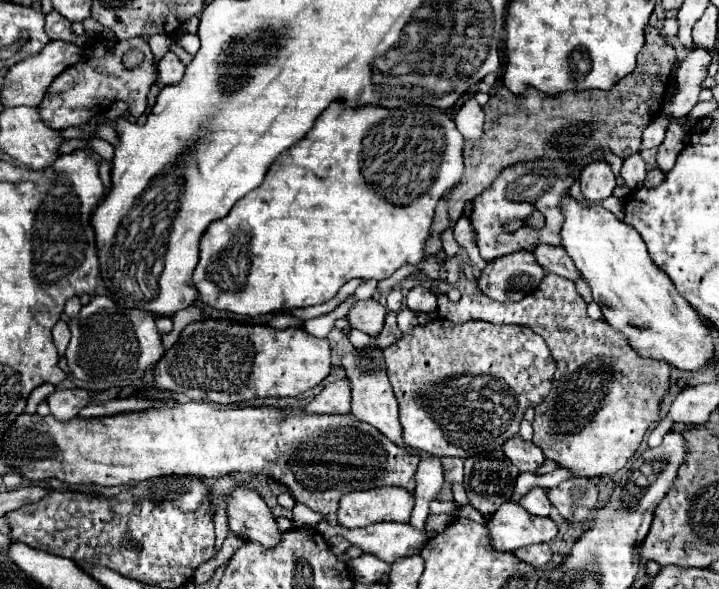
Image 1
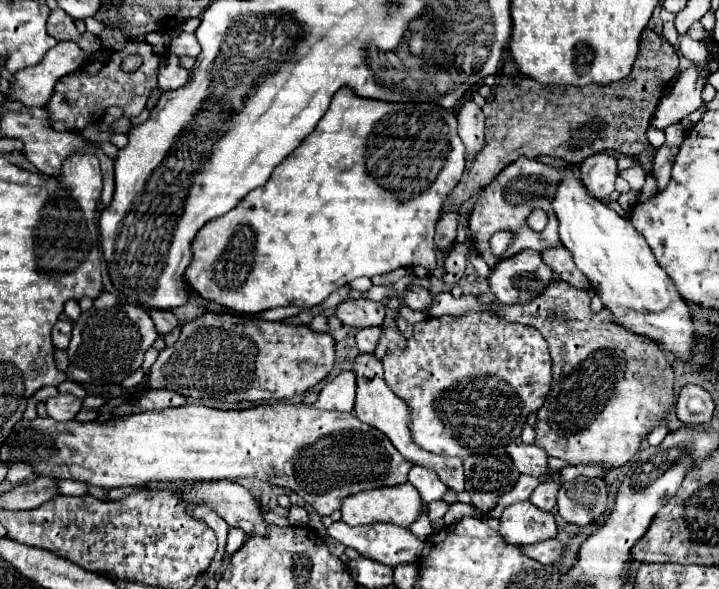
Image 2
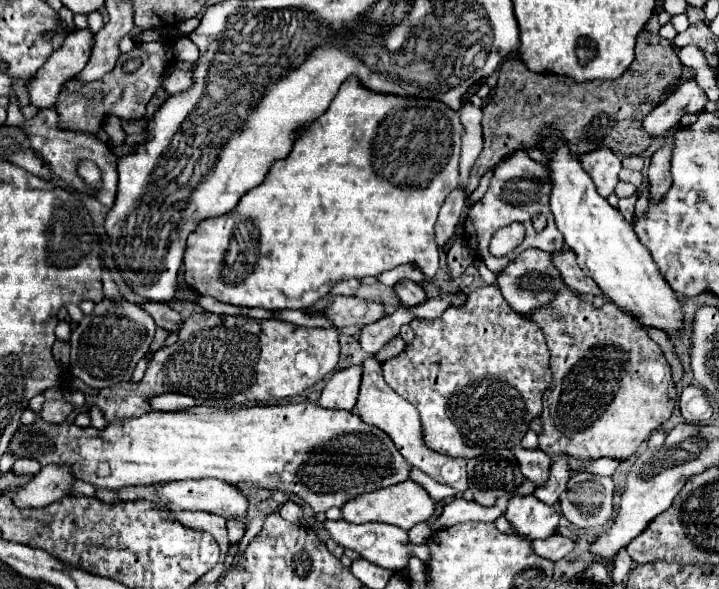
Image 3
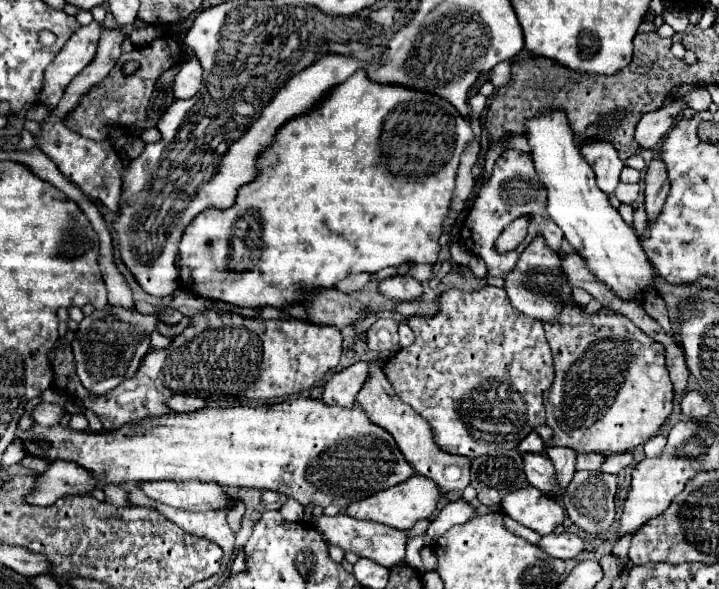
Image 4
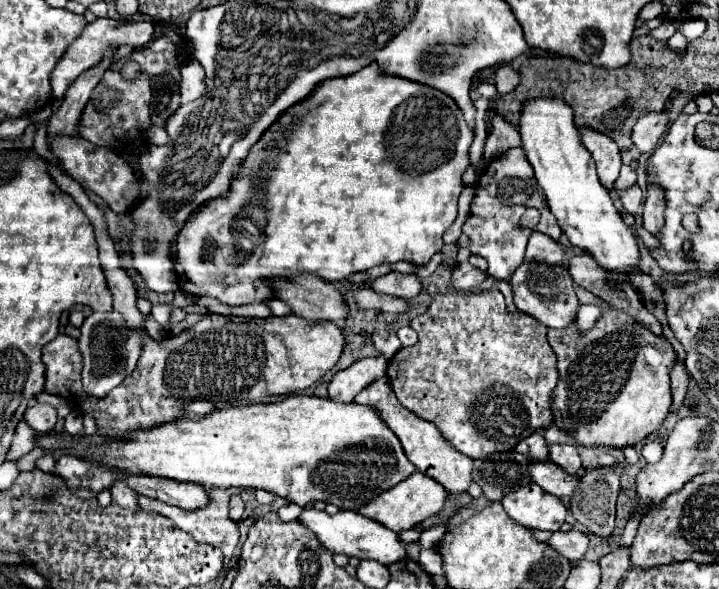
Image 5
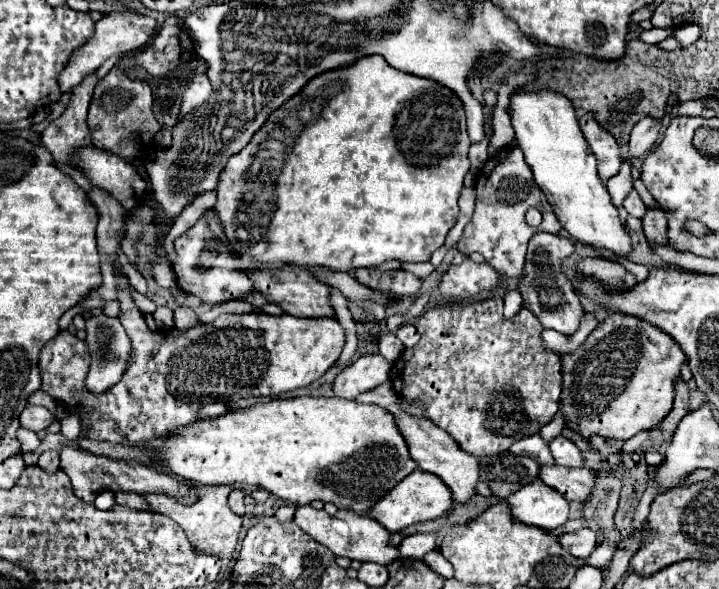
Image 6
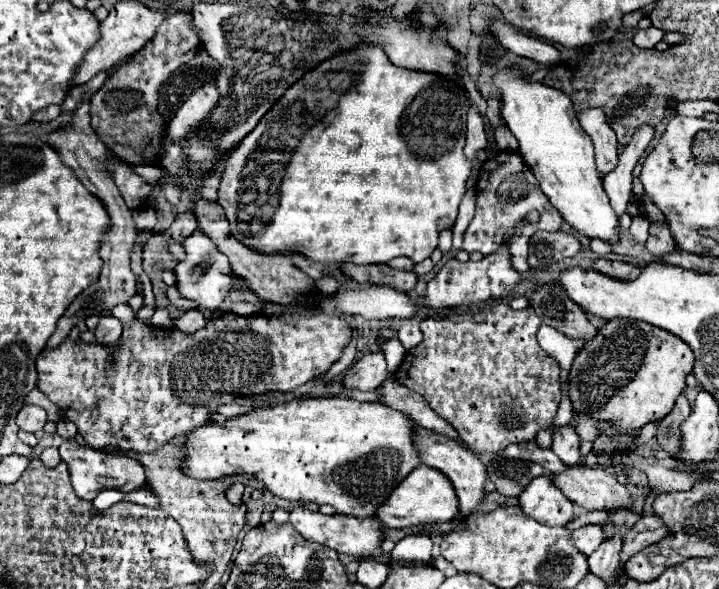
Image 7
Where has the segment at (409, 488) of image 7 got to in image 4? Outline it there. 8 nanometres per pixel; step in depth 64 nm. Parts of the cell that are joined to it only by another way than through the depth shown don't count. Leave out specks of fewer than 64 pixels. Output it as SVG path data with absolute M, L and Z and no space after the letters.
M414 474L404 484L392 486L388 490L382 490L382 492L370 496L370 498L350 504L346 508L346 514L354 516L354 518L362 518L362 520L374 520L374 522L392 526L396 530L410 530L418 520L426 520L436 512L440 496L442 496L440 488L432 480L428 480L420 474Z

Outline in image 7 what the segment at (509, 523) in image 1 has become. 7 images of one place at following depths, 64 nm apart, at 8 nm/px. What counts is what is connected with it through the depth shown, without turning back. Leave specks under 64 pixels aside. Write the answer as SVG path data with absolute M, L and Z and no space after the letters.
M550 474L534 478L518 498L524 514L544 526L564 526L572 520L574 504L556 488Z

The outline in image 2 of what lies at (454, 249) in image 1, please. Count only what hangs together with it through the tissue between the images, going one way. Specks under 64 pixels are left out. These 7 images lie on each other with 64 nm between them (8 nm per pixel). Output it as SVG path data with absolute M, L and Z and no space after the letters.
M458 208L452 210L452 212L446 212L444 216L440 216L440 220L436 224L436 236L434 236L434 242L440 250L448 250L454 244L458 216L460 216Z

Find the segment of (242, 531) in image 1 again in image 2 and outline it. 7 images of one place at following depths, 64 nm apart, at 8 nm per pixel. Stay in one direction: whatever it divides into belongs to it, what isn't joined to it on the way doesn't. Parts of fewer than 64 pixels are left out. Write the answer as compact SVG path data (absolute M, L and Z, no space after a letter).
M208 480L208 482L192 482L192 484L184 484L182 490L178 490L180 498L190 504L208 504L218 516L222 516L230 526L242 528L246 534L266 534L266 522L260 516L260 506L256 502L256 498L240 484L236 482L228 482L228 480Z

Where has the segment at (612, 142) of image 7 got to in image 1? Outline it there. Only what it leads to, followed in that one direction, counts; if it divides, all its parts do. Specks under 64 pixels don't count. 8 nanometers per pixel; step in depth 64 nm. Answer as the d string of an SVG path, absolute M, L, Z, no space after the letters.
M606 160L586 164L580 174L580 186L584 198L590 202L602 202L604 198L612 196L612 190L616 188L612 166Z

